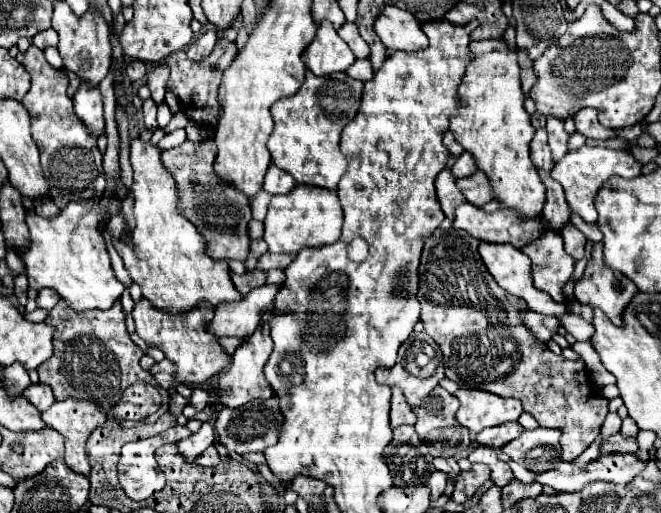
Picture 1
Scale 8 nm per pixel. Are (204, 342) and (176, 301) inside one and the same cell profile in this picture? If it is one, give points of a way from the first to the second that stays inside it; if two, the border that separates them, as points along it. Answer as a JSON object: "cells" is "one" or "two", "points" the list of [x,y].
{"cells":"two","points":[[143,298],[158,310],[175,315],[187,314],[192,310],[199,309],[203,304],[214,309]]}

